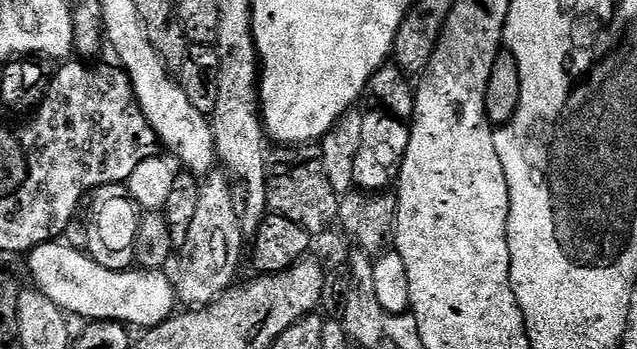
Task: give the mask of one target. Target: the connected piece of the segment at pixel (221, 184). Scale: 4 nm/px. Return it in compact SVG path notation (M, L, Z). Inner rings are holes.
M216 171L201 184L198 211L190 226L189 237L182 248L184 270L175 282L179 300L188 307L203 307L232 288L240 269L240 256L246 253L246 234L238 201L232 198L229 178ZM221 173L221 174L220 174ZM224 177L225 178L224 178ZM236 277L236 278L235 278Z

